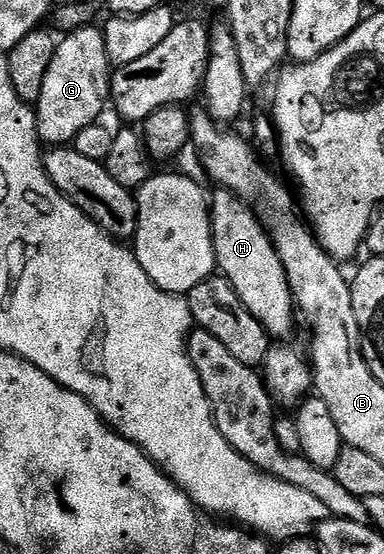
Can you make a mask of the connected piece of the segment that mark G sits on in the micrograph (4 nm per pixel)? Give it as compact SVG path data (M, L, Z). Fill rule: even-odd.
M89 25L67 32L56 44L50 67L43 78L41 97L34 104L36 134L41 144L71 144L80 131L96 125L104 107L106 111L109 91L110 64L103 30Z

